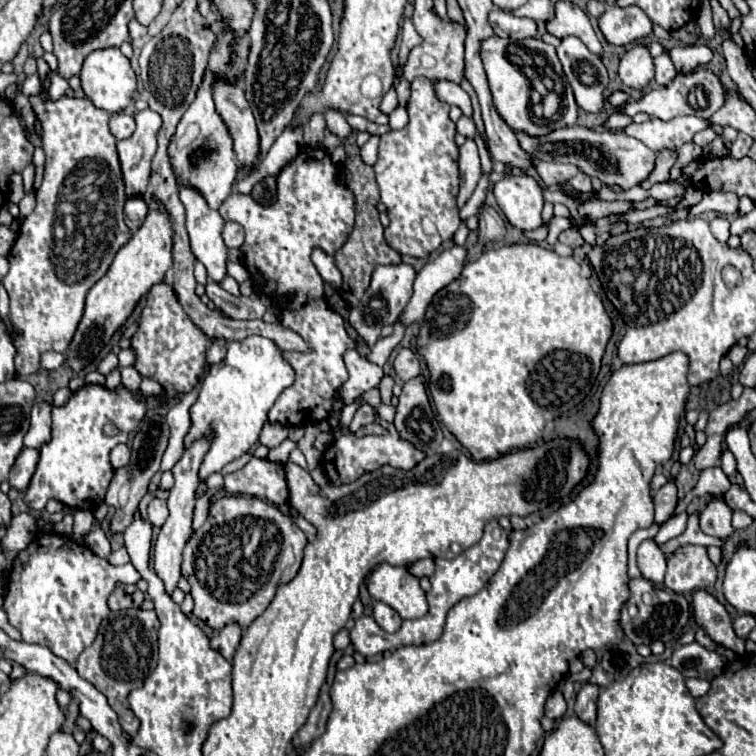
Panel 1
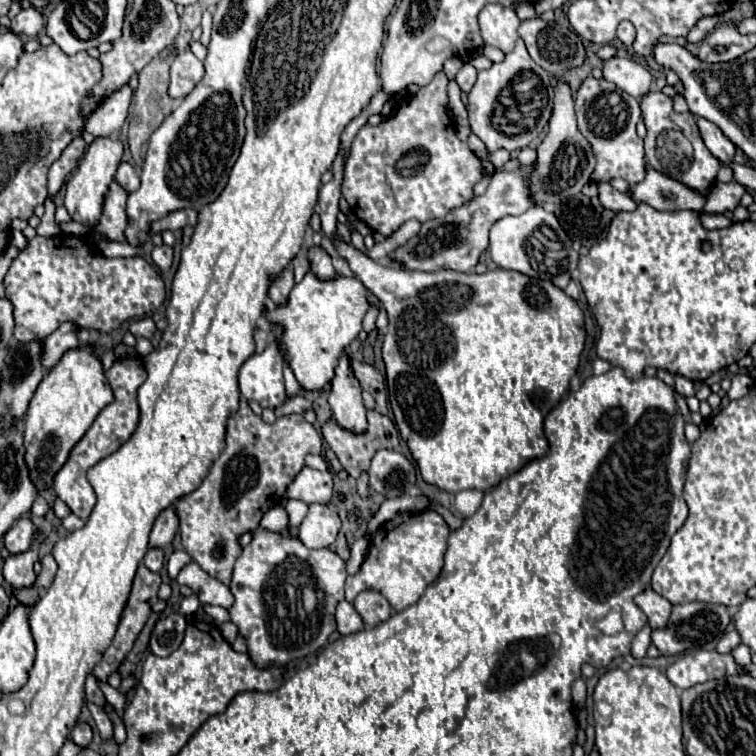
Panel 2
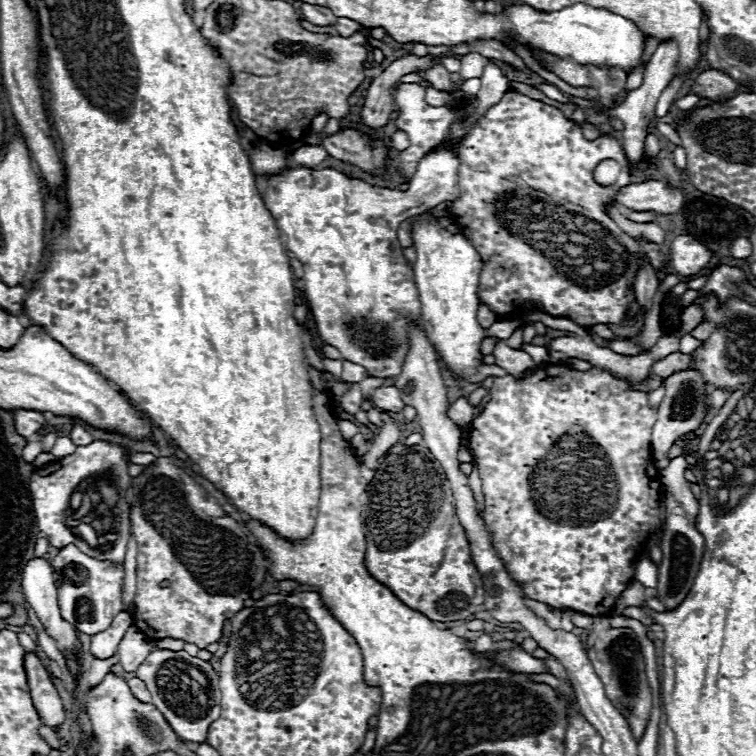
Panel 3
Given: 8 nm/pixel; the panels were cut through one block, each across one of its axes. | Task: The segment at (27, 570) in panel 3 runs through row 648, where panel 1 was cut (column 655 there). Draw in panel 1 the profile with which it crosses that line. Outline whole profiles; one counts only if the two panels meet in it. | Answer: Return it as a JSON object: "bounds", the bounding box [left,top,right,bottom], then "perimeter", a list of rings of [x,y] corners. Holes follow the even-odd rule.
{"bounds":[654,52,676,86],"perimeter":[[[666,52],[660,54],[658,58],[654,58],[654,66],[656,66],[656,82],[660,86],[672,84],[674,76],[676,76],[676,70],[674,70],[674,64],[672,64],[672,60]]]}

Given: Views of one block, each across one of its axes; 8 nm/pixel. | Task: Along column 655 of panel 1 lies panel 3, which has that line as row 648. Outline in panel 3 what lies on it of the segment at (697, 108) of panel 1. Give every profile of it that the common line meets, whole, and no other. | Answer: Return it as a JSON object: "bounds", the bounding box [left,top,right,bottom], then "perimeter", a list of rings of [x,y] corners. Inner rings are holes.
{"bounds":[90,618,132,660],"perimeter":[[[114,618],[112,624],[108,626],[108,630],[92,636],[90,652],[100,660],[110,658],[112,654],[116,654],[120,640],[124,638],[124,634],[130,626],[132,626],[132,618]]]}

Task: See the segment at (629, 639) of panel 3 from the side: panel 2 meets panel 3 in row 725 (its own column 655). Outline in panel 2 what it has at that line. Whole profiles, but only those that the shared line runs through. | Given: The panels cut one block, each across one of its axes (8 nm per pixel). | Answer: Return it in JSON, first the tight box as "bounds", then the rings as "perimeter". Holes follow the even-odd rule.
{"bounds":[652,602,730,656],"perimeter":[[[704,602],[676,604],[672,608],[668,624],[664,628],[652,630],[652,644],[660,650],[660,654],[664,654],[664,656],[676,656],[676,654],[680,654],[684,650],[702,648],[708,642],[720,638],[726,632],[728,624],[730,624],[730,616],[726,612],[726,606],[722,606],[722,604],[704,604]]]}

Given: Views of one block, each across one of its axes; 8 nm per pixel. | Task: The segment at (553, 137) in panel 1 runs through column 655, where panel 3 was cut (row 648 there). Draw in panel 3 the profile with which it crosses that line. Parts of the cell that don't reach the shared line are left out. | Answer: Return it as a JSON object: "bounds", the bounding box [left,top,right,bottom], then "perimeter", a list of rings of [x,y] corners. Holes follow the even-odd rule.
{"bounds":[136,646,220,742],"perimeter":[[[152,646],[148,658],[136,670],[136,676],[146,682],[152,694],[152,704],[180,738],[192,742],[206,740],[208,726],[220,716],[220,680],[210,662],[194,658],[184,650],[172,652]]]}

